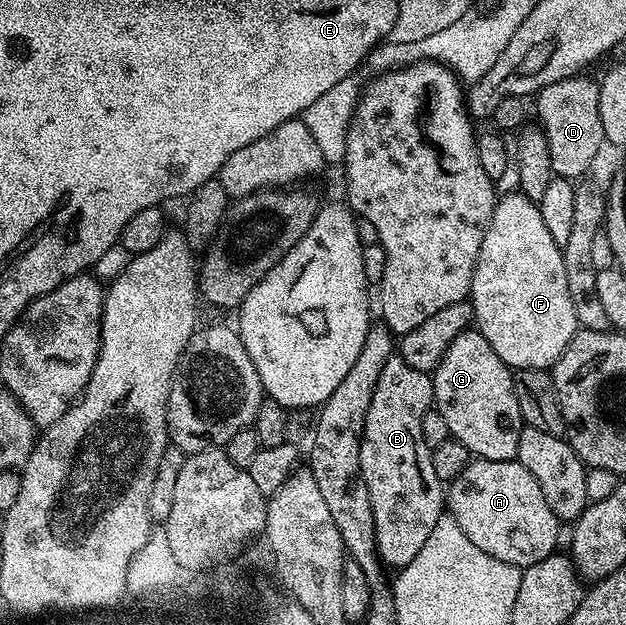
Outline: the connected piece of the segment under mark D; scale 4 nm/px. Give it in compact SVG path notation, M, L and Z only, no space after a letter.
M578 75L576 77L568 77L567 79L559 79L559 83L551 83L547 87L543 87L535 95L535 101L537 101L537 107L535 103L535 117L537 115L539 127L545 132L545 138L547 139L547 147L551 151L551 167L554 174L558 178L576 179L575 177L581 177L589 168L593 165L593 160L601 153L601 145L606 144L605 132L603 131L603 119L599 119L599 91L601 90L600 84L596 80L592 81L591 78L585 77L589 75Z

